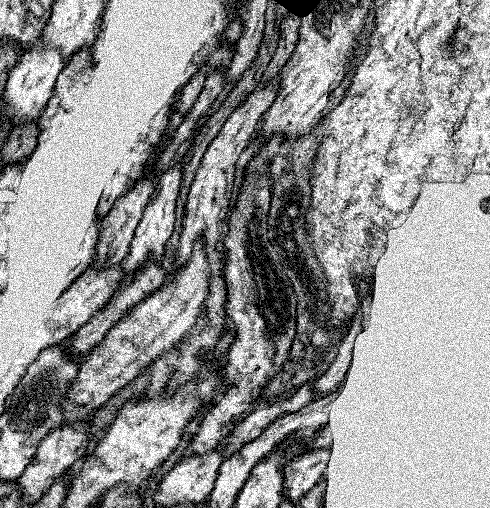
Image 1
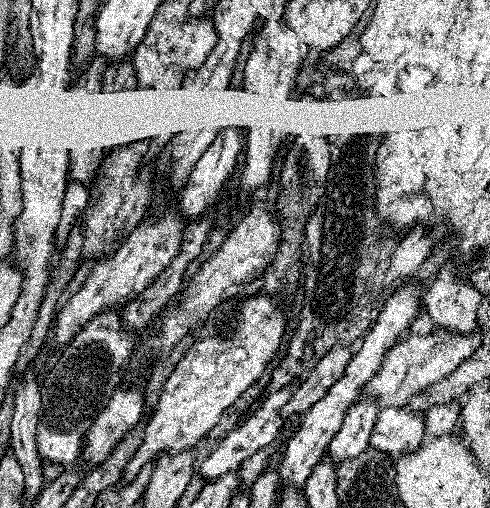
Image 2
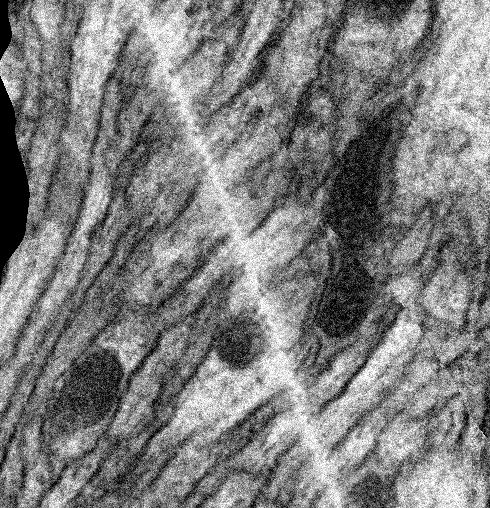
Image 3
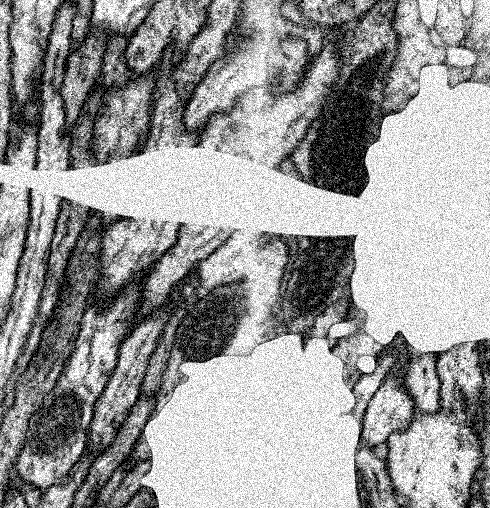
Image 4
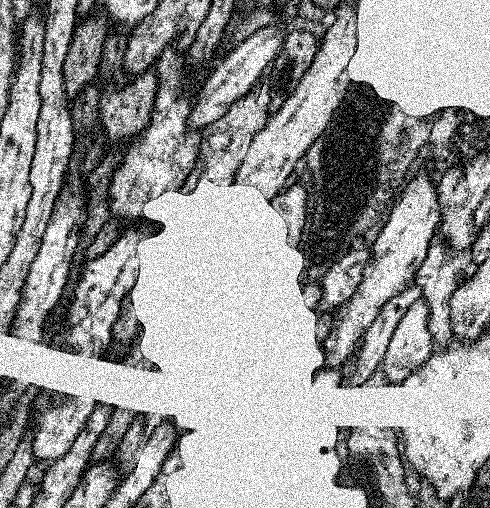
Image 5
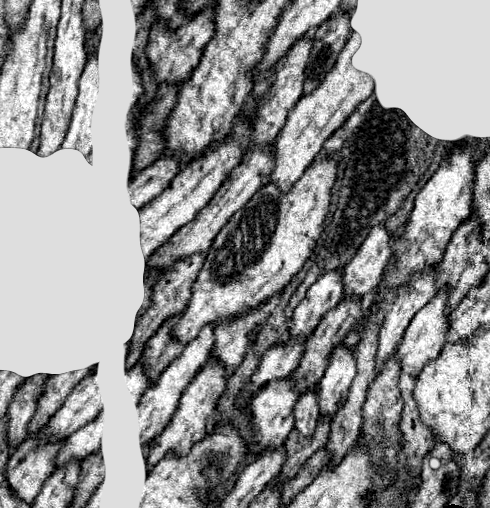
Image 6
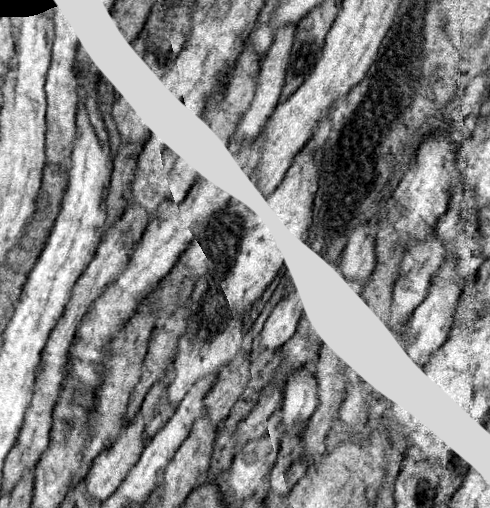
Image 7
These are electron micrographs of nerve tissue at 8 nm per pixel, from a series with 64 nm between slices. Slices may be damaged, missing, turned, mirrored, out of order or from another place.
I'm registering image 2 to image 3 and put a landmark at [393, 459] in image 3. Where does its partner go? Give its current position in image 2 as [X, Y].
[398, 436]

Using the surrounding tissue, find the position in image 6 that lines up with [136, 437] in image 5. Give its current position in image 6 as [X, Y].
[149, 361]

